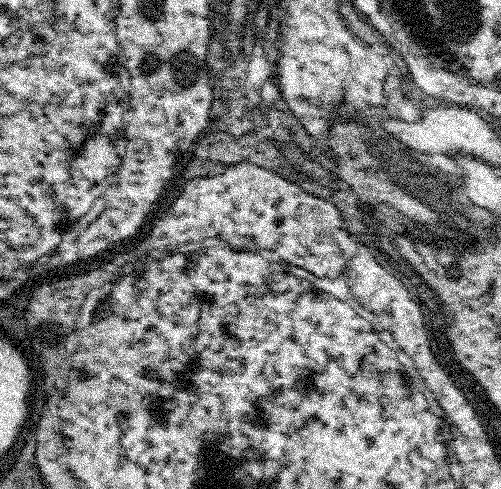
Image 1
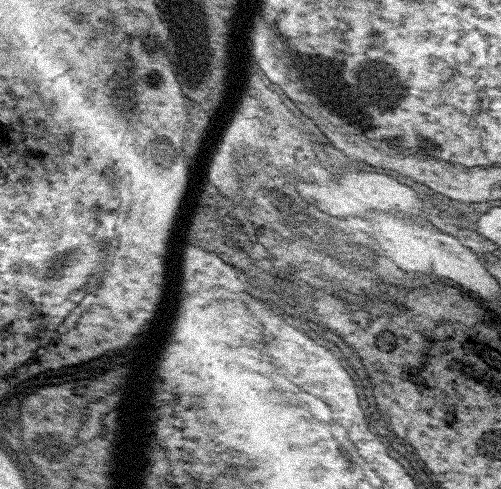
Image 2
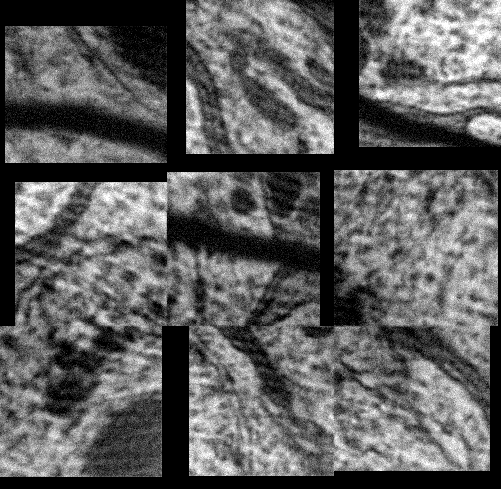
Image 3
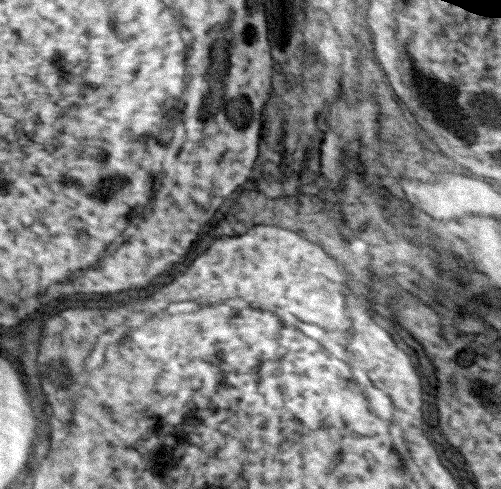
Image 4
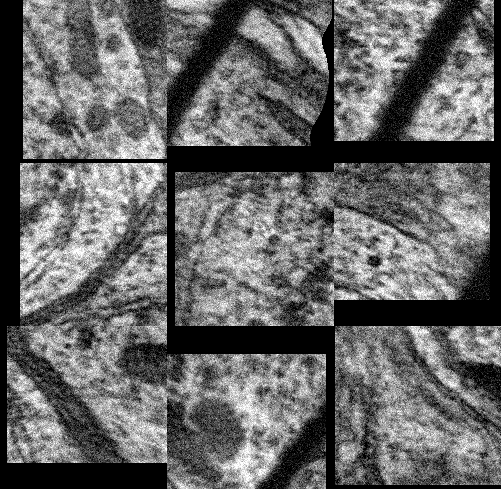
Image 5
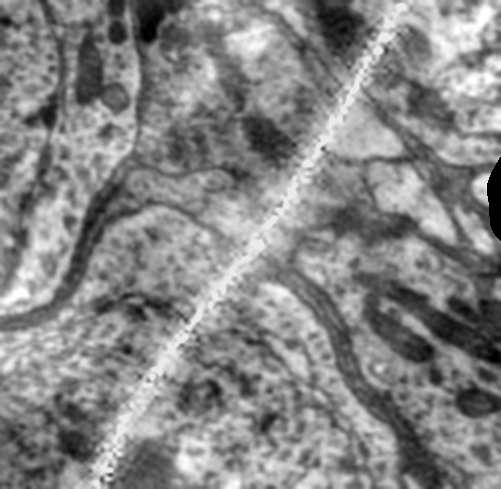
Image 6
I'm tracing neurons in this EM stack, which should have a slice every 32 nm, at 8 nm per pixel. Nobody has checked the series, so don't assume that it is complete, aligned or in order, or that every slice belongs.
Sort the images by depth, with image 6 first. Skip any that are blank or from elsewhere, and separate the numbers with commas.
6, 3, 4, 2, 5, 1

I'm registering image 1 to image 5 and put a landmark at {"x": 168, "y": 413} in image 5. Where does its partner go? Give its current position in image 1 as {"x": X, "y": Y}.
{"x": 416, "y": 3}

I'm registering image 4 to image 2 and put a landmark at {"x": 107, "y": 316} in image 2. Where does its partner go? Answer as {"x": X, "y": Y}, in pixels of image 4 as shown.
{"x": 142, "y": 251}

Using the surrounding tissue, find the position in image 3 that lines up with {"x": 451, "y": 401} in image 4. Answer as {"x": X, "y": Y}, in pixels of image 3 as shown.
{"x": 236, "y": 112}

